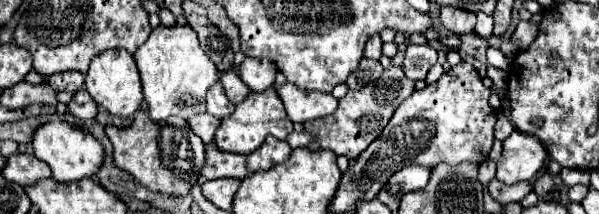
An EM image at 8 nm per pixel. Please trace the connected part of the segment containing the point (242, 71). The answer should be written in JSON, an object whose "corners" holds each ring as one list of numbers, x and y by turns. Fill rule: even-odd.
{"corners":[[245,58,239,66,239,76,249,88,253,88,253,92,263,92,273,86,277,66,269,58]]}

